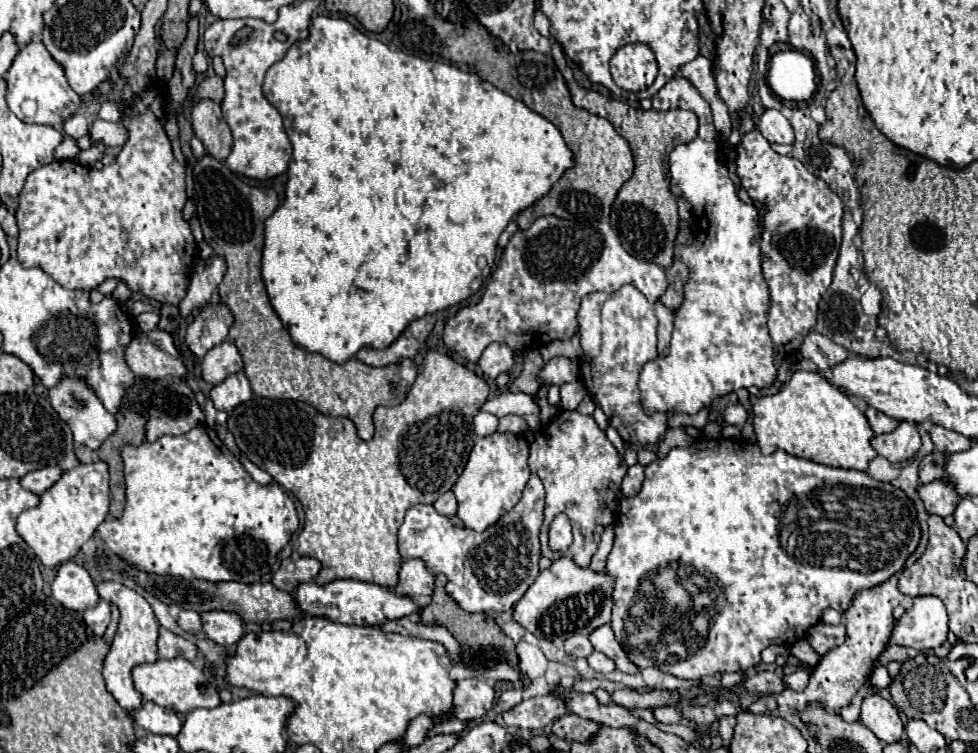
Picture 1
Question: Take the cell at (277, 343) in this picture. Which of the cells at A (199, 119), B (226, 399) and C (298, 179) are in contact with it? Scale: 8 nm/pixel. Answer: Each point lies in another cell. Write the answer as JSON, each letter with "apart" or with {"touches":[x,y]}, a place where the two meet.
{"A":{"touches":[215,157]},"B":{"touches":[249,381]},"C":{"touches":[275,310]}}

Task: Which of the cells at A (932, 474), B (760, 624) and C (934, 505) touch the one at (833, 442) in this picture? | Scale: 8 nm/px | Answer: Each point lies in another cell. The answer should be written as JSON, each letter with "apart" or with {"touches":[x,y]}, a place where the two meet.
{"A":"apart","B":{"touches":[807,459]},"C":"apart"}

